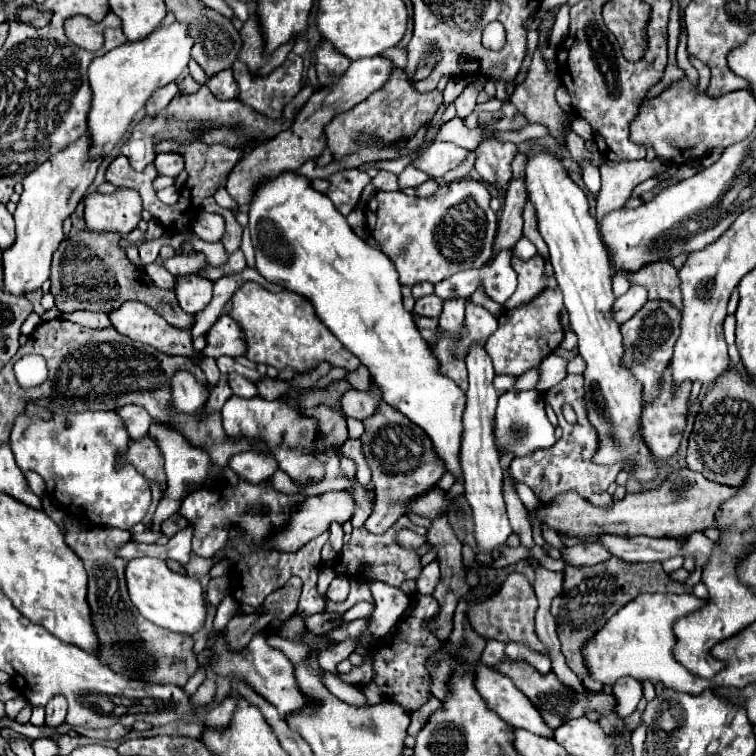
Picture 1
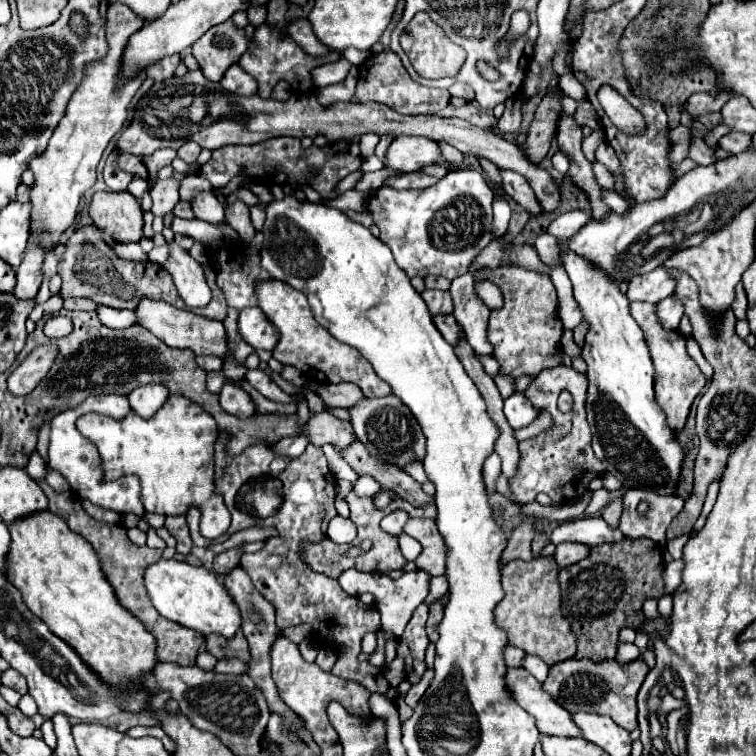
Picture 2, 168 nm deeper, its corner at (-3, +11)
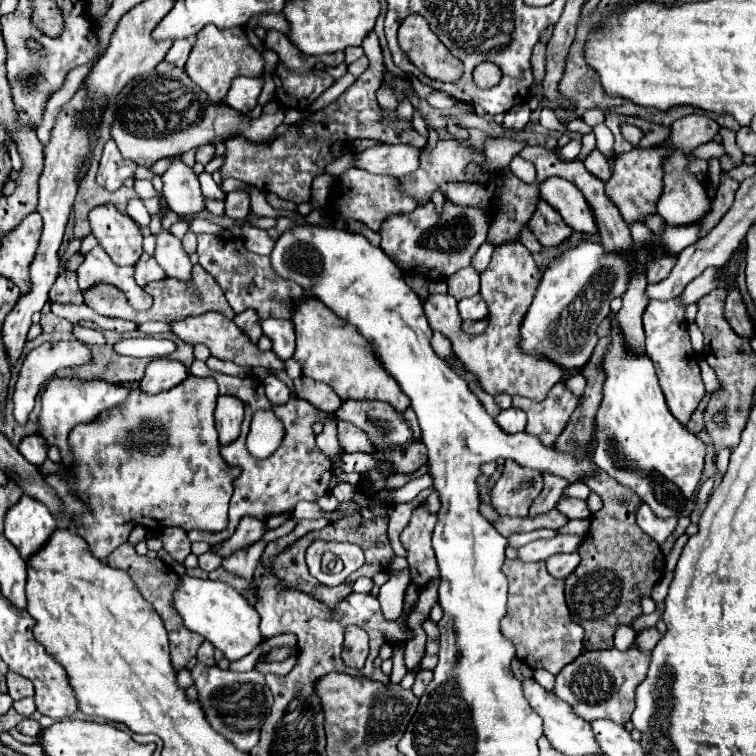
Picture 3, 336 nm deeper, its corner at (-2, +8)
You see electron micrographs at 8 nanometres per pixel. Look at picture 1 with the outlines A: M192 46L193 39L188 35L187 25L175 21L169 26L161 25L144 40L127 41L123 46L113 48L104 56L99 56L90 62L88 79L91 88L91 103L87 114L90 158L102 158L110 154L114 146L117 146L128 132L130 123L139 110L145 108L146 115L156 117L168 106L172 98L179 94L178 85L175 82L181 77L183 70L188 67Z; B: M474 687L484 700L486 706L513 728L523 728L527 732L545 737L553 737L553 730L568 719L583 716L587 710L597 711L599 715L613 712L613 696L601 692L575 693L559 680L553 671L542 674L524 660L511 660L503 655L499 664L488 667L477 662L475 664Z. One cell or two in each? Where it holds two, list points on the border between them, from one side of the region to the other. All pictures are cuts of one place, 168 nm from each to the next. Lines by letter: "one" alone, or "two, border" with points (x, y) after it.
A: two, border (174, 82), (172, 81), (159, 87), (147, 99), (145, 107)
B: two, border (490, 667), (496, 672), (505, 675), (523, 693), (535, 707), (544, 723), (552, 731)

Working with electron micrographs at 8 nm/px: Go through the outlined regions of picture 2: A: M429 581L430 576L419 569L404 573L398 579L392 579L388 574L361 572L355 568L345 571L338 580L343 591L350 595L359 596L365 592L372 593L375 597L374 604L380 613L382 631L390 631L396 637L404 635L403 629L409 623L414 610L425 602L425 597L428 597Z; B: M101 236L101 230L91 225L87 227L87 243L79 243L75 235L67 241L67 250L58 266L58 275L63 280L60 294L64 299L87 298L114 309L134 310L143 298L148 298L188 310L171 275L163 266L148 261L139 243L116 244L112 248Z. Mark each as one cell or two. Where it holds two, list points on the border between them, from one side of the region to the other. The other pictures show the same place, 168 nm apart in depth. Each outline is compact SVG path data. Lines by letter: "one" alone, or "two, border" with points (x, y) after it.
A: one
B: two, border (112, 248), (111, 250), (120, 259), (130, 260), (133, 263), (147, 261)

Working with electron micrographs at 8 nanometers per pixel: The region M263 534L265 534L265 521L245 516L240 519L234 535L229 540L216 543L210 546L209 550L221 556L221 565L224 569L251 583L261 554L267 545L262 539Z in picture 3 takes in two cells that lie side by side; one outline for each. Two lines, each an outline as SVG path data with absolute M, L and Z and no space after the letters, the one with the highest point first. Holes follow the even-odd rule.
M245 516L240 519L234 535L229 540L216 543L216 545L210 546L209 550L213 554L221 556L221 559L227 558L234 552L248 548L251 544L258 542L262 539L263 534L265 534L265 521Z
M258 540L255 544L251 544L250 547L238 550L231 556L223 558L221 565L231 574L235 574L235 576L243 578L247 583L251 583L266 545L267 542L265 540Z

